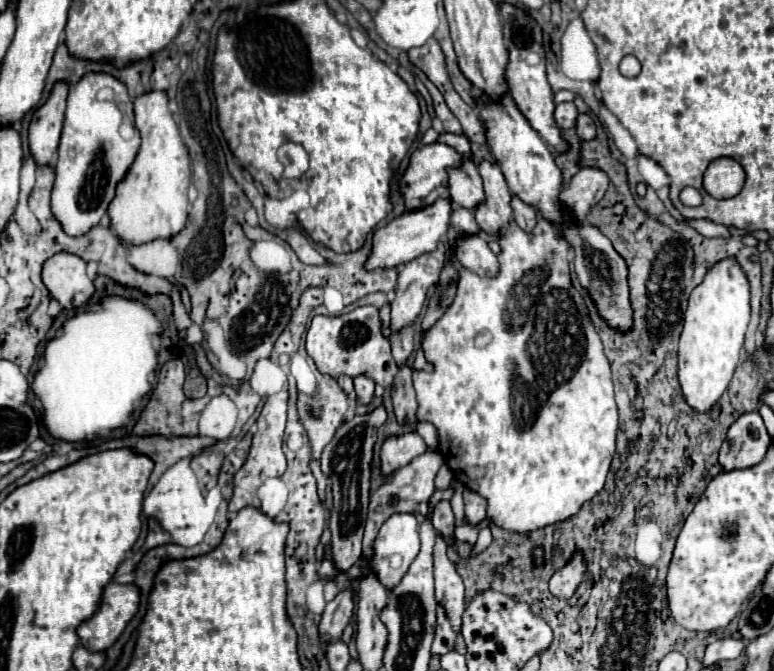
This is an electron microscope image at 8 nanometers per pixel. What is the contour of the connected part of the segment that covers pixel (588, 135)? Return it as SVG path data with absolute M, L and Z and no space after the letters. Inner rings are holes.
M578 115L578 119L576 119L576 133L578 133L578 137L584 139L584 141L592 139L592 137L596 135L596 125L594 125L594 121L592 121L588 115Z

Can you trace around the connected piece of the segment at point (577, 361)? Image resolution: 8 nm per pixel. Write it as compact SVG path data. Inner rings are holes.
M538 217L538 223L532 231L522 231L516 223L510 223L500 235L500 253L498 263L500 271L494 277L480 277L468 269L458 271L458 285L456 285L456 299L444 311L444 315L430 327L424 335L424 353L426 359L434 365L432 373L414 371L414 389L418 395L418 419L430 421L438 431L438 449L454 473L454 477L464 483L470 491L480 493L488 501L488 517L502 529L514 533L530 533L540 527L554 525L558 521L570 519L580 511L580 507L590 501L596 493L602 491L606 473L610 469L614 449L616 449L616 431L618 431L618 407L614 401L614 385L610 363L604 355L602 339L598 337L582 293L572 285L570 279L570 243L564 239L562 229L566 225L552 223L544 217Z

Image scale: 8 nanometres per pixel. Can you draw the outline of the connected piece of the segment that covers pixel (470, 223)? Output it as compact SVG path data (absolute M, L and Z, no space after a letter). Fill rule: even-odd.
M454 207L450 229L448 229L448 243L452 245L460 233L478 233L478 231L480 227L474 219L474 211L468 211L466 207Z

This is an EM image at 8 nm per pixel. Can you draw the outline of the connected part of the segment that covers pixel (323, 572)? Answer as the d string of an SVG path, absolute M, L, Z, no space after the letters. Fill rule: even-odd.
M326 555L326 557L324 557L324 561L320 563L318 573L320 573L320 577L322 577L322 579L332 579L332 577L338 573L338 569L334 567L334 563L332 563L332 557L330 557L330 555Z

